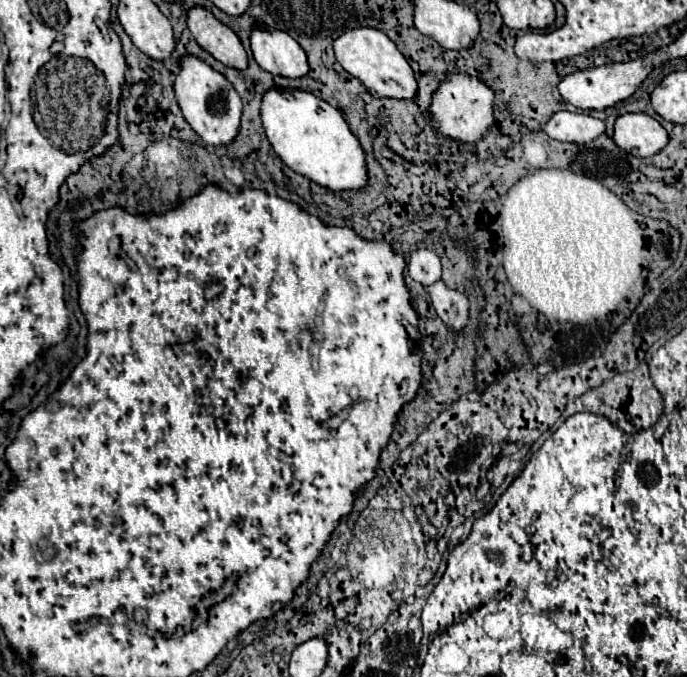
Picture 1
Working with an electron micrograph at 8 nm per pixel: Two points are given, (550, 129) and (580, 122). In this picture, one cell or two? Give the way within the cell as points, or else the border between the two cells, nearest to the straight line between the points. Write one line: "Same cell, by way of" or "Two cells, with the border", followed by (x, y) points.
Same cell, by way of (552, 131)

